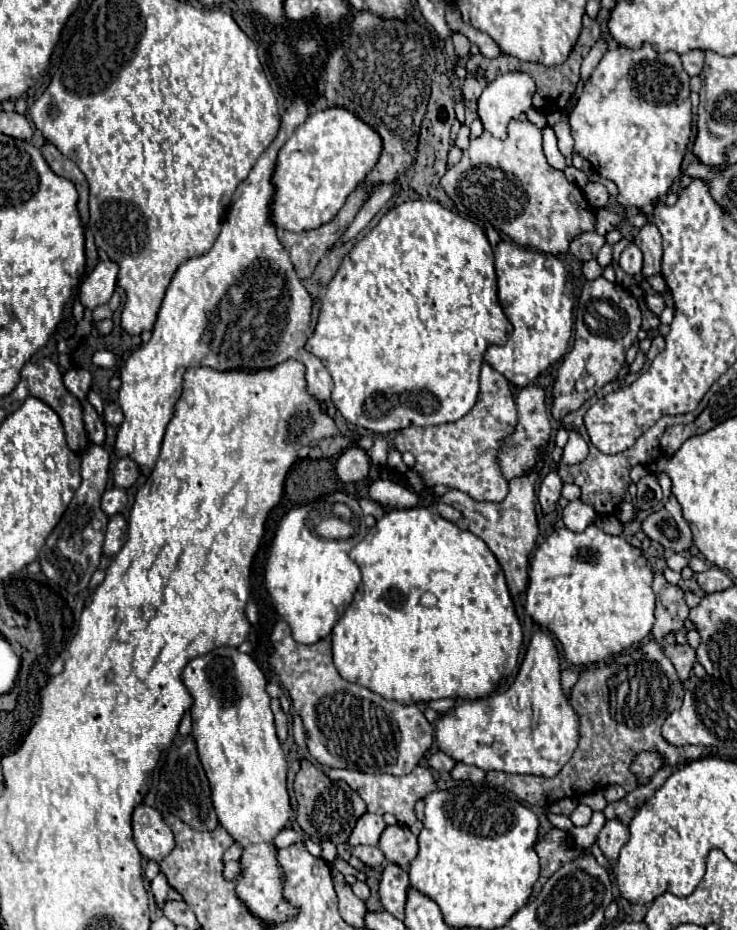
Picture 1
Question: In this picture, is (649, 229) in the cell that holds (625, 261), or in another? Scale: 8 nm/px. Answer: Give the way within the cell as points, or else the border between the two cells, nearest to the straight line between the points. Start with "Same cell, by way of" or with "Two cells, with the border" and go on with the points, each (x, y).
Two cells, with the border (633, 242), (640, 248), (640, 251), (643, 253), (644, 262), (640, 276)

